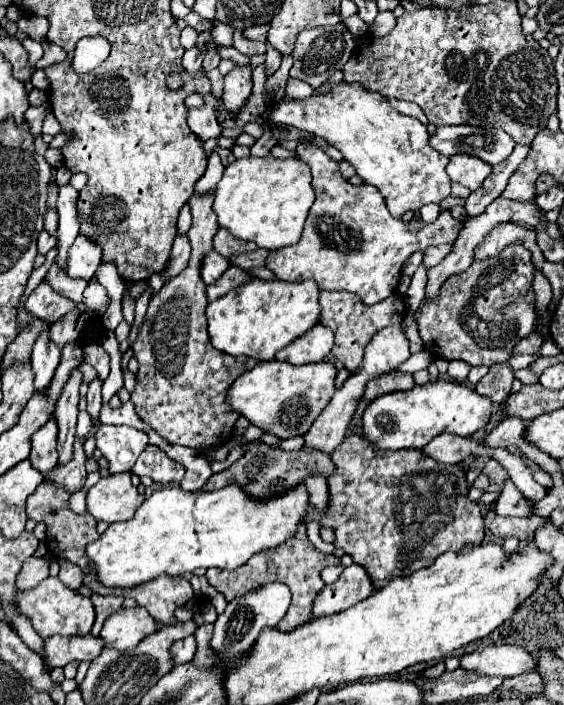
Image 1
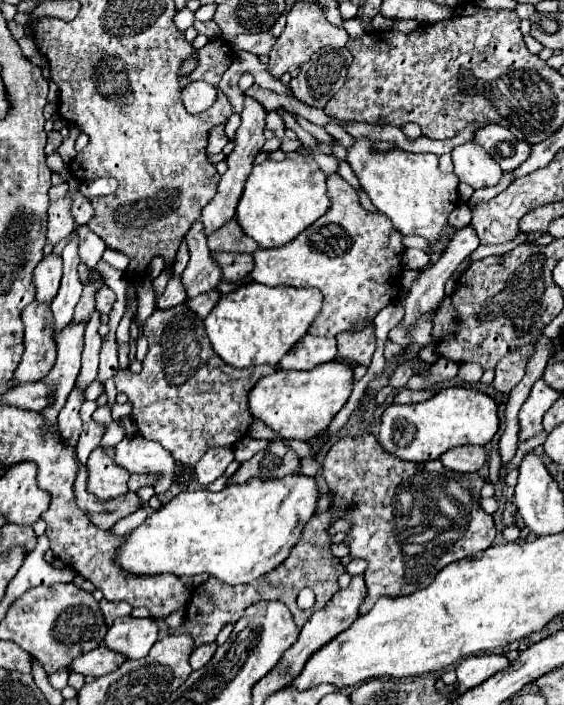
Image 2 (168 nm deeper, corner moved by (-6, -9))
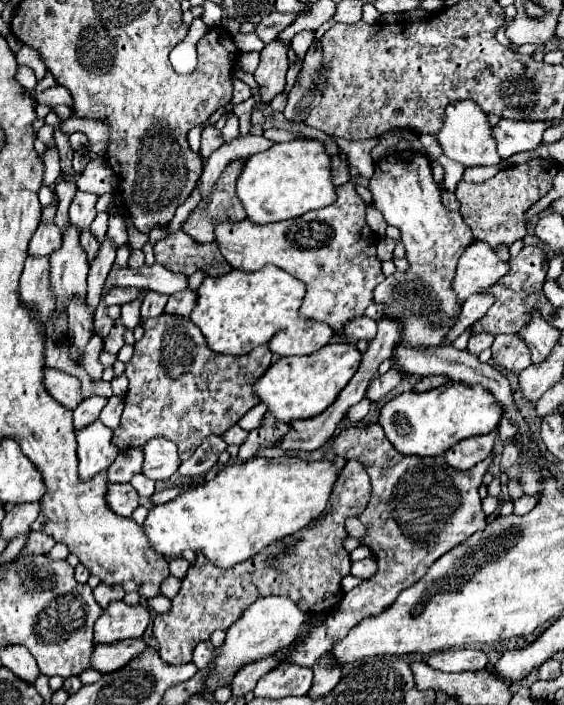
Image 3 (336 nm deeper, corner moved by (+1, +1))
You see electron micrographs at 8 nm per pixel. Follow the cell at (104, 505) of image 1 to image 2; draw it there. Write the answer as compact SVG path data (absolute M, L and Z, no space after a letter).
M95 449L87 461L89 469L89 491L93 491L101 501L113 501L129 493L127 481L129 473L113 463L113 449Z

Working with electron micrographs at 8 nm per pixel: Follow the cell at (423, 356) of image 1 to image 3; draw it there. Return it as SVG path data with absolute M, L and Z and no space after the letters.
M362 399L360 403L356 403L356 405L352 405L348 411L346 411L346 415L344 415L344 421L348 421L348 423L358 423L358 421L362 421L368 413L370 413L370 401L368 399Z

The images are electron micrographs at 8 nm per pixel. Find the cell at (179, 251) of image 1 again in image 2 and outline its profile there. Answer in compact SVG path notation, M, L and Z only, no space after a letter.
M173 275L173 277L169 277L165 293L159 297L157 307L167 309L167 307L173 307L177 303L183 303L185 299L187 299L187 295L185 295L185 287L181 287L181 275Z

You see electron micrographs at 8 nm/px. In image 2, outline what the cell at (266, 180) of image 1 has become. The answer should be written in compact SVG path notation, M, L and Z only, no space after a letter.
M303 155L283 161L263 161L253 167L245 181L243 195L237 205L237 223L263 249L287 245L329 207L325 191L325 173L313 159Z

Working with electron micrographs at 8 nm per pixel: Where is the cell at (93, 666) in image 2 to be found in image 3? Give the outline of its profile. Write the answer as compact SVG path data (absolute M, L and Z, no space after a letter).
M126 639L116 641L114 645L96 645L92 655L92 667L100 673L112 673L122 669L130 659L144 653L148 643L144 639Z

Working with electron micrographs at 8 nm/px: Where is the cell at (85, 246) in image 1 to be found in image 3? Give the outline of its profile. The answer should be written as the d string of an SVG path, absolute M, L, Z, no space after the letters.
M78 190L70 205L70 223L80 229L86 229L96 217L96 201L98 195Z

